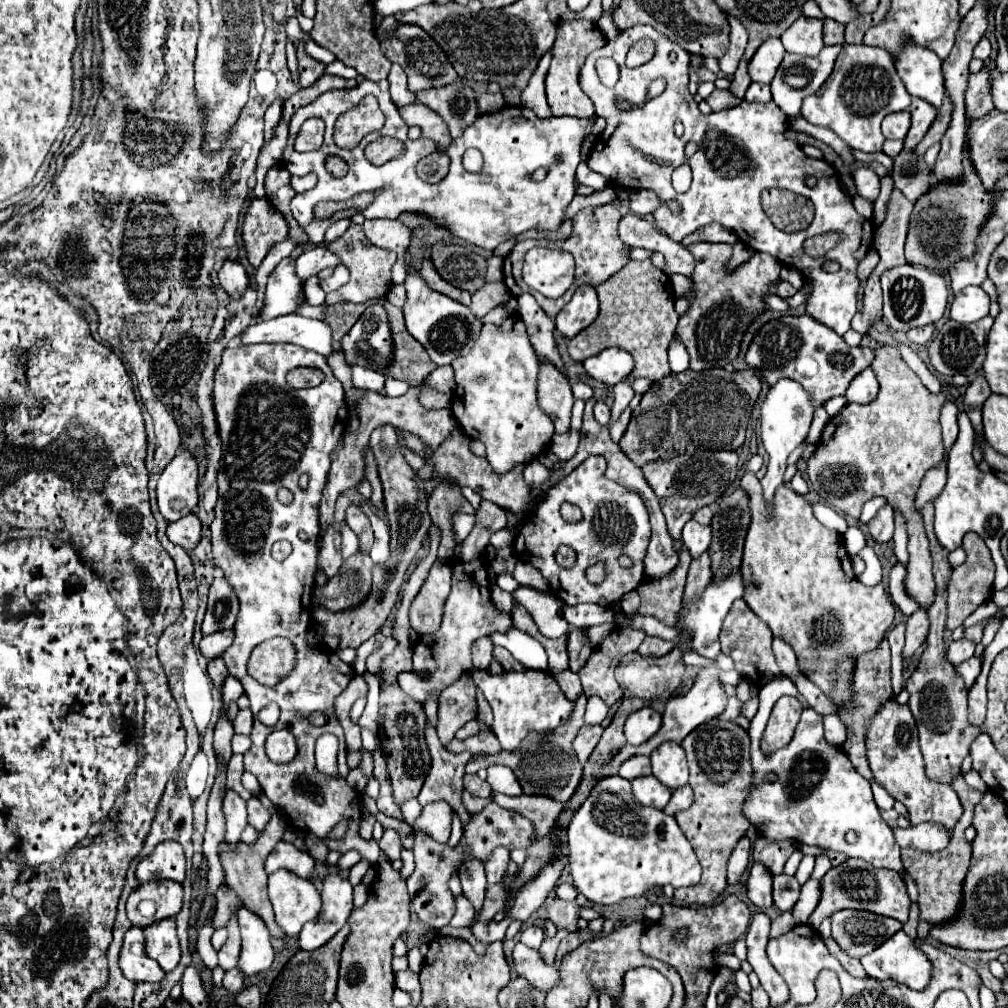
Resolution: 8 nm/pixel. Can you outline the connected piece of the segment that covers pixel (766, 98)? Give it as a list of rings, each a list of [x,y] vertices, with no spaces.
[[[751,83],[745,95],[747,101],[751,103],[768,103],[772,100],[770,85],[765,83]]]

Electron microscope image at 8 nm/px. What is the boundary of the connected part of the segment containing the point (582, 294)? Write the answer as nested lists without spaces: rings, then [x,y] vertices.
[[[581,285],[573,299],[557,315],[557,331],[565,337],[575,337],[579,331],[589,327],[599,315],[597,293],[591,285]]]

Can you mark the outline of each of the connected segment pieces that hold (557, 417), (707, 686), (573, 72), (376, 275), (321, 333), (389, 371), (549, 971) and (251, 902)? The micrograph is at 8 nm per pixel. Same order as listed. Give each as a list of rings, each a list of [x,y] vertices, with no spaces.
[[[541,363],[539,373],[539,405],[549,413],[557,433],[567,433],[571,423],[571,407],[575,399],[568,379],[549,363]]]
[[[721,653],[721,655],[715,659],[715,667],[703,669],[703,671],[697,675],[693,687],[691,687],[685,695],[677,695],[677,697],[673,697],[673,699],[667,701],[662,713],[661,729],[659,729],[647,743],[643,743],[643,745],[633,747],[633,745],[625,743],[625,745],[611,757],[611,761],[597,773],[597,779],[617,775],[617,771],[619,771],[619,767],[621,767],[621,763],[623,763],[625,759],[631,759],[631,757],[635,757],[635,755],[651,755],[663,741],[675,741],[675,743],[681,743],[695,727],[699,727],[699,725],[705,723],[705,721],[711,721],[711,719],[719,717],[719,715],[725,711],[725,707],[727,707],[727,695],[725,695],[723,681],[721,681],[719,673],[721,673],[723,669],[729,669],[729,667],[731,667],[731,659],[729,659],[727,655]]]
[[[579,19],[571,23],[563,23],[557,27],[557,35],[553,44],[553,57],[551,57],[551,69],[547,73],[547,99],[549,107],[555,117],[571,115],[571,117],[591,117],[595,113],[593,103],[587,99],[587,95],[579,89],[579,67],[585,63],[587,55],[599,47],[605,47],[607,39],[599,31],[599,27],[591,21]]]
[[[351,225],[339,239],[335,239],[329,247],[331,253],[335,253],[341,261],[341,265],[345,265],[351,273],[351,279],[347,281],[347,285],[343,285],[341,289],[326,294],[325,303],[334,305],[343,301],[351,301],[351,303],[367,303],[367,301],[377,301],[383,299],[389,289],[391,289],[391,267],[397,261],[397,255],[393,251],[375,247],[373,243],[369,243],[369,239],[363,233],[363,225]]]
[[[283,315],[267,323],[249,325],[241,335],[241,345],[253,343],[295,343],[305,349],[313,349],[321,355],[335,353],[333,331],[325,321],[307,319],[301,315]]]
[[[385,303],[383,307],[387,309],[393,337],[393,359],[383,371],[383,375],[407,381],[411,387],[419,387],[435,369],[435,363],[431,363],[427,351],[423,351],[423,345],[411,339],[411,335],[407,335],[401,309],[391,303]]]
[[[517,943],[513,949],[513,965],[517,975],[525,977],[533,987],[539,987],[543,993],[549,993],[555,983],[559,981],[559,971],[555,965],[547,965],[539,951],[525,947],[523,943]]]
[[[273,813],[271,823],[265,827],[263,835],[253,845],[239,843],[237,851],[227,851],[227,845],[221,843],[221,863],[223,863],[223,869],[225,869],[225,883],[227,883],[227,887],[231,887],[239,895],[239,899],[243,901],[243,905],[247,909],[251,909],[257,915],[261,915],[261,919],[265,921],[265,925],[267,925],[267,929],[271,931],[273,937],[283,937],[283,931],[279,931],[279,925],[275,923],[273,907],[271,907],[271,901],[267,897],[267,873],[263,869],[263,859],[267,859],[267,855],[271,853],[271,849],[275,847],[275,843],[283,839],[283,833],[285,833],[285,825]]]

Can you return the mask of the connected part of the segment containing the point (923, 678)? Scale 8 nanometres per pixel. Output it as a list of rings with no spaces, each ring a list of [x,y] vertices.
[[[927,503],[923,509],[923,521],[925,531],[931,541],[931,557],[933,557],[933,577],[935,577],[935,601],[929,607],[929,619],[931,629],[927,637],[927,649],[923,653],[923,659],[919,667],[913,671],[909,681],[905,683],[905,689],[909,691],[909,709],[917,721],[919,727],[919,743],[925,759],[925,771],[927,777],[937,783],[951,783],[955,775],[959,775],[961,761],[969,755],[969,747],[973,739],[979,735],[979,727],[973,727],[967,721],[967,693],[963,691],[963,679],[955,675],[955,667],[947,663],[945,659],[945,645],[943,645],[943,629],[947,621],[947,581],[951,577],[951,565],[947,561],[949,551],[939,545],[935,533],[933,533],[933,503]]]

